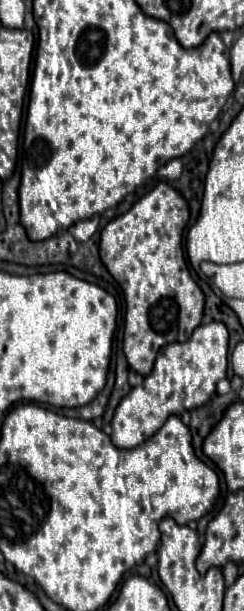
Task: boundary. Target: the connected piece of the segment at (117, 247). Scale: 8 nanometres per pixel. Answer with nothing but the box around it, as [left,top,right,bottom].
[100,183,204,375]

